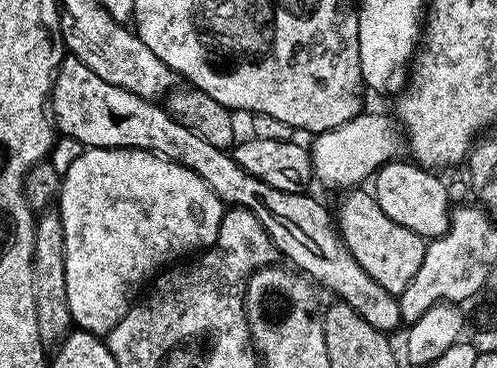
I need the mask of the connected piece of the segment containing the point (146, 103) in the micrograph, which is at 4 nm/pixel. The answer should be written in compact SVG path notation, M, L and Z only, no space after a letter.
M68 53L60 62L60 68L56 70L56 77L52 80L50 118L55 130L61 136L69 135L70 138L77 139L81 143L79 145L81 148L130 147L134 151L153 151L156 155L172 159L186 169L198 173L198 177L202 177L202 181L206 181L206 185L210 185L210 189L214 189L214 193L220 198L221 203L250 209L250 213L254 213L254 217L258 217L258 221L262 221L262 229L266 229L277 252L283 258L285 255L289 259L287 262L297 272L303 273L309 280L319 284L321 288L323 288L322 286L329 287L336 294L333 296L339 302L352 306L362 318L370 321L370 325L374 325L374 329L392 333L396 326L401 326L399 298L393 292L382 289L382 285L378 285L378 281L374 281L374 277L370 277L370 273L366 273L366 269L362 269L362 265L356 263L355 257L348 252L348 248L341 240L337 224L334 222L333 212L331 215L312 196L312 193L303 195L286 193L258 181L258 177L246 173L246 169L239 167L225 148L210 145L206 141L202 141L202 137L198 137L198 133L190 133L190 129L178 125L178 121L174 121L174 117L168 114L159 102L138 97L118 85L110 85L110 81L102 81L102 77L98 77L98 73L94 73L94 69L90 69L81 59Z

